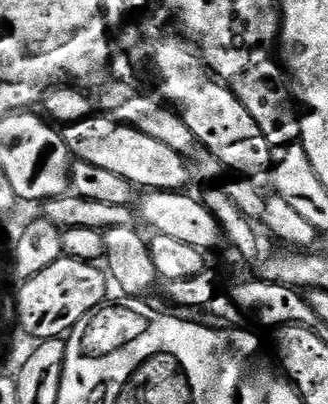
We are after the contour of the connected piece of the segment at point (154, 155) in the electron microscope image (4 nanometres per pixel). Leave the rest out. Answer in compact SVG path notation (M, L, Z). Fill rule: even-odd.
M104 114L88 116L85 120L68 125L63 135L69 141L72 155L77 160L112 170L140 189L154 192L180 192L190 187L188 185L190 161L175 154L171 146L151 138L151 134L143 134L143 130L135 130L129 124L112 120L110 116Z

